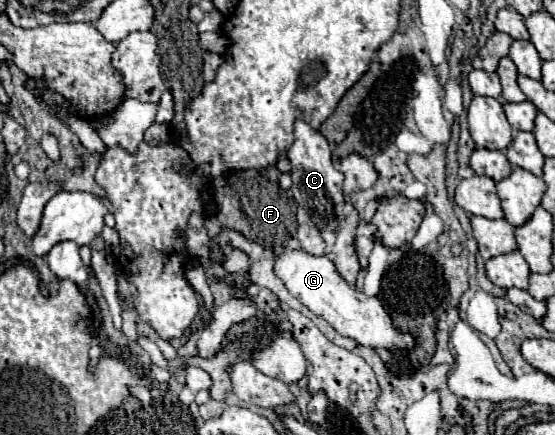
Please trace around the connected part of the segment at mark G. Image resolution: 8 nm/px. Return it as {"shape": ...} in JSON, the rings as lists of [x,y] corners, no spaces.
{"shape":[[[280,248],[276,252],[276,276],[284,282],[284,286],[296,296],[308,310],[326,318],[342,336],[354,338],[362,346],[370,348],[384,348],[384,350],[412,350],[416,338],[408,332],[402,332],[394,326],[388,310],[382,306],[378,296],[366,296],[352,288],[344,278],[340,278],[336,266],[326,260],[312,256],[304,250]]]}

